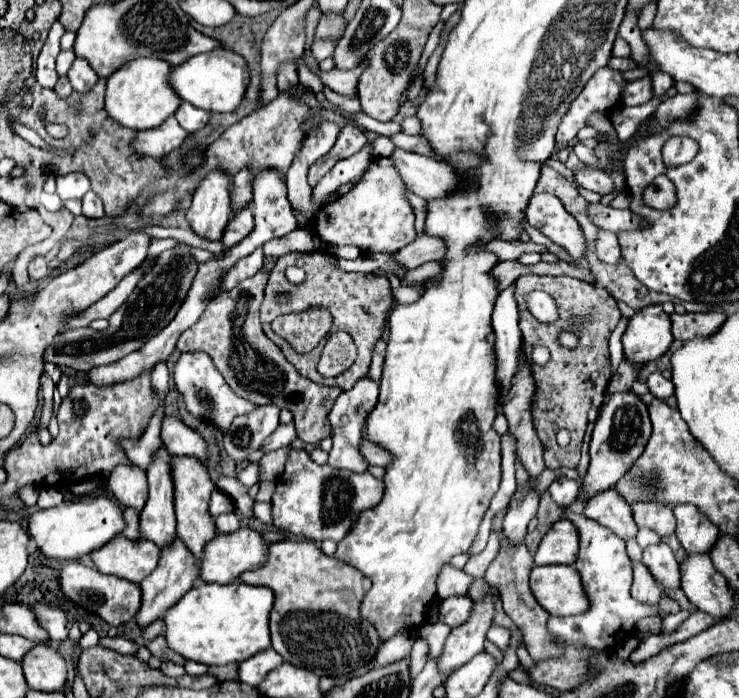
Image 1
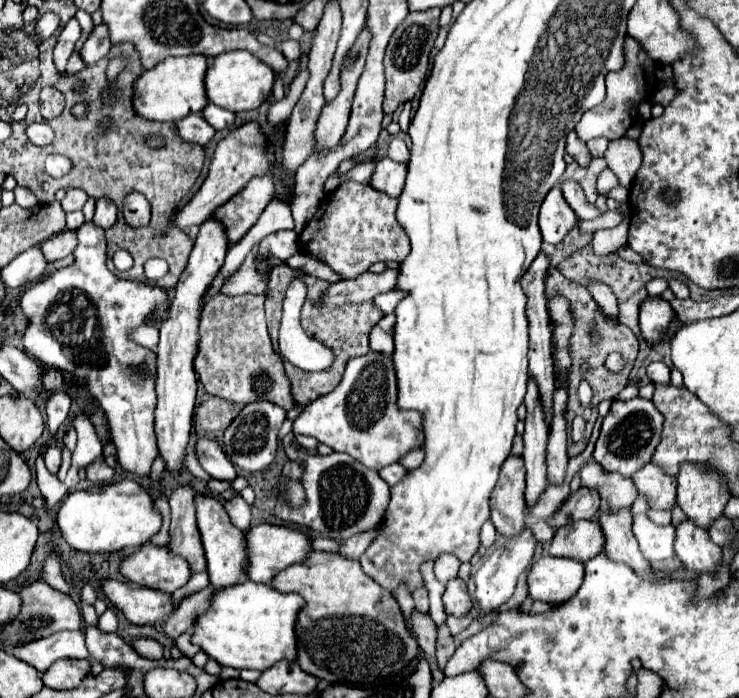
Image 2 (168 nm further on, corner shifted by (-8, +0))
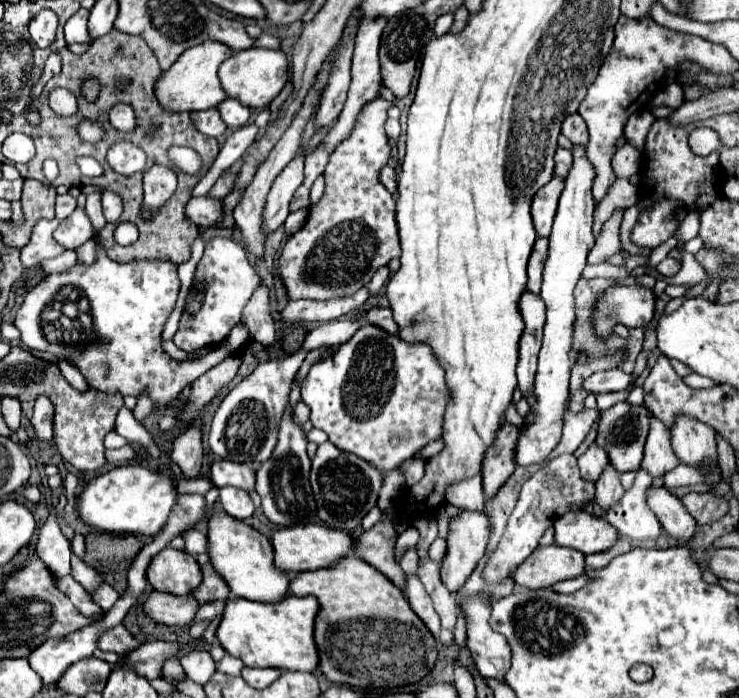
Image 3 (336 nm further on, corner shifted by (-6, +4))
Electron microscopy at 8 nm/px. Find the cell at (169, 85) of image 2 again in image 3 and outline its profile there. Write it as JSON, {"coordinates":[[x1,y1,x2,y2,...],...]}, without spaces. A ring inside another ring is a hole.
{"coordinates":[[206,40,202,44,196,44,192,48,188,48,178,60,176,64,166,70,162,74,162,80,158,80,158,88,156,88,156,96,158,102,170,110,176,112,192,112,192,110,208,110,208,108,216,108,222,100,228,98,228,94,224,92,220,78,218,78,218,68,224,60,228,60,234,52,222,44,222,42,214,42,214,40]]}

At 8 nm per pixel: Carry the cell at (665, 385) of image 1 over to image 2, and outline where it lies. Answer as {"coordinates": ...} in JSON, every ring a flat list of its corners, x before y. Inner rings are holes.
{"coordinates":[[652,362,648,366,648,378,654,384,670,384,670,368,664,362]]}

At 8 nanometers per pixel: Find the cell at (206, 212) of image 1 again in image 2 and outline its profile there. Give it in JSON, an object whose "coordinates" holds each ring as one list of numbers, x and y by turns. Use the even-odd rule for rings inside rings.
{"coordinates":[[208,218,202,222,198,238,194,240,194,250,190,254,190,262,176,286,176,294,170,306,168,320,160,328,160,342,156,346,156,394,158,394,158,406,156,406,156,442,158,452,166,464,168,474,180,474,186,460,186,448,190,440,190,428,192,428,192,412,194,412,194,400,196,400,196,372,192,368,192,358,196,354,198,344,198,318,200,318,200,300,208,288,208,284,214,280,216,272,224,264,224,256,228,250,228,236,226,228,218,218]]}

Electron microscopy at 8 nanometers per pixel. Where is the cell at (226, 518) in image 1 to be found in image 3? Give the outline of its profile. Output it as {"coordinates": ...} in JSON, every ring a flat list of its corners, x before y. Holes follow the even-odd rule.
{"coordinates":[[224,486,220,490,220,502,222,502,222,508,236,520,246,520,254,514,254,504,252,504,248,492,242,492,238,488]]}

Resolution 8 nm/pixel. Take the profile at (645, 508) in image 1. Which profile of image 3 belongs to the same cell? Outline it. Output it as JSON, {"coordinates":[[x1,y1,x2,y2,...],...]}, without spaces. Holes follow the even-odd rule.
{"coordinates":[[650,414,650,434,644,448,642,468,646,468,652,476,664,476,670,468,676,468,678,460,670,446,670,430,668,426]]}

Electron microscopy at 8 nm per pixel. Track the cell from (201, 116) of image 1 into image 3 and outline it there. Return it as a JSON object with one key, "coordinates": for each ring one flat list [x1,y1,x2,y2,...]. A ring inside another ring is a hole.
{"coordinates":[[226,98,220,106,218,106,222,120,230,126,230,128,240,128,244,124,248,124,250,120,250,108,240,104,236,98]]}

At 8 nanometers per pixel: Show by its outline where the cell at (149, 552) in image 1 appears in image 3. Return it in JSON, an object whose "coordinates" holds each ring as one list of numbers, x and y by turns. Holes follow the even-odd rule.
{"coordinates":[[168,546,160,550,158,556,154,556,154,560,150,562,148,582,158,592,186,596,200,586,202,572,194,556]]}

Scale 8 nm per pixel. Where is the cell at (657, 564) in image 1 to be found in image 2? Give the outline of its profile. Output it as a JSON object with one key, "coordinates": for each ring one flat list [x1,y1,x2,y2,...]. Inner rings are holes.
{"coordinates":[[640,514,634,518,632,532,634,532,634,536,640,544,640,552,644,554,646,560,654,562,654,560,668,560,668,558,676,556,674,526,656,526,646,518,646,514],[636,522,640,522,640,524,636,526]]}

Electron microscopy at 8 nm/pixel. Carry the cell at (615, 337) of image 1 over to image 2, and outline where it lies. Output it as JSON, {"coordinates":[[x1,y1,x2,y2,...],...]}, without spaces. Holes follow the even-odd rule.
{"coordinates":[[656,278,655,280,651,280,646,285,648,296,660,296,667,288,667,281,662,278]]}

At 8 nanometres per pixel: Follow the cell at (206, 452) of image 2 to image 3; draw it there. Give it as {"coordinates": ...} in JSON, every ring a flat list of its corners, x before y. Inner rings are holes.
{"coordinates":[[216,460,210,468,212,482,222,486,234,486,244,492,256,490,256,470,252,464,238,464,232,460]]}

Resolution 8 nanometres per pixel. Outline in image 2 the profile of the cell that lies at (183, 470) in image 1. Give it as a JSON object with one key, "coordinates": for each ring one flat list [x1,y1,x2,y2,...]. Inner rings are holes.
{"coordinates":[[196,494,196,520,198,520,198,530,202,536,206,560,208,560,208,576,210,584,220,590,226,586,232,586,236,582,246,580,246,556,244,556,244,532,240,532,234,524,230,524,228,514,224,510,224,504,216,498,208,498,206,494]]}

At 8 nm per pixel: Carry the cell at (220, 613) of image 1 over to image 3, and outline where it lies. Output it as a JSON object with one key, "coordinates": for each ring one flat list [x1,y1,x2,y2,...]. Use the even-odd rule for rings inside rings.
{"coordinates":[[288,596,282,600,282,604,262,604,252,600,228,600,224,618,220,622,220,634,216,632,216,638,220,638,220,644,224,650,236,658,240,658,250,668,278,668,278,670,300,670,300,672,316,672,318,670,318,648,314,642,314,620,318,616,320,604,314,596,308,598,296,598]]}

